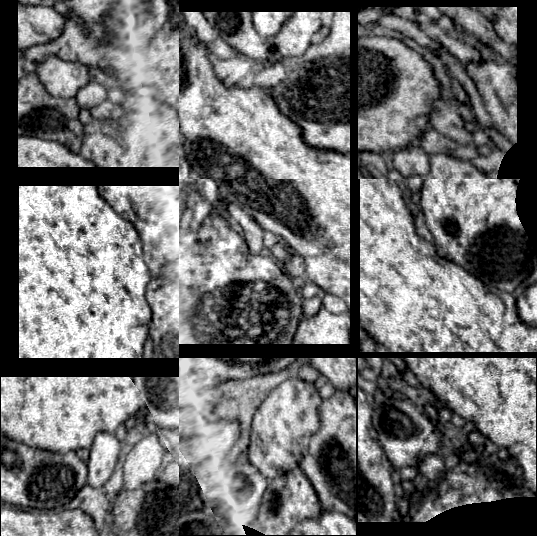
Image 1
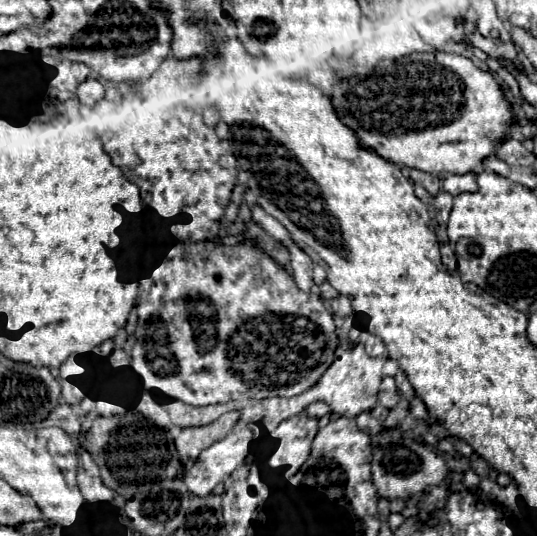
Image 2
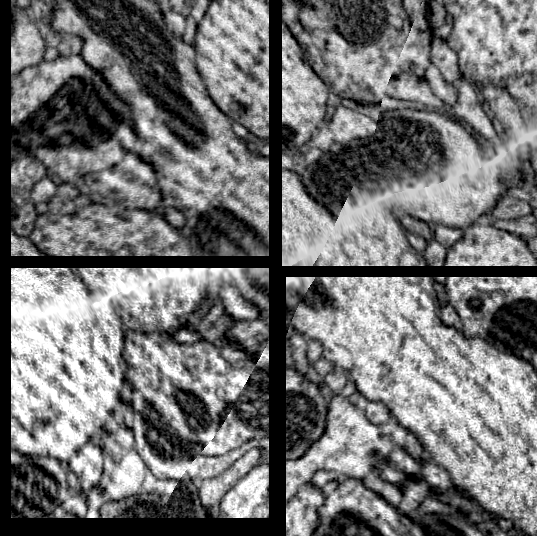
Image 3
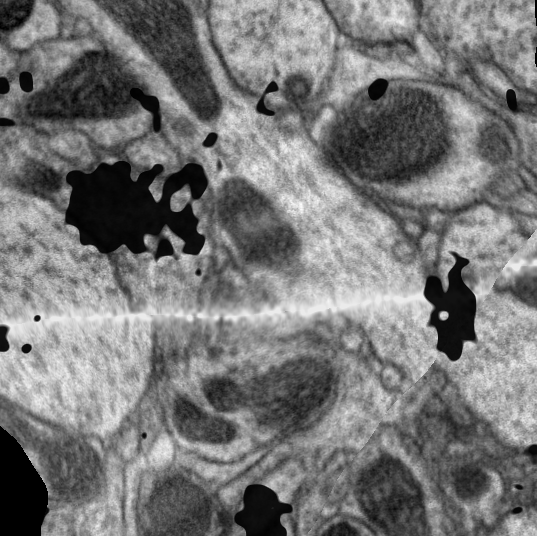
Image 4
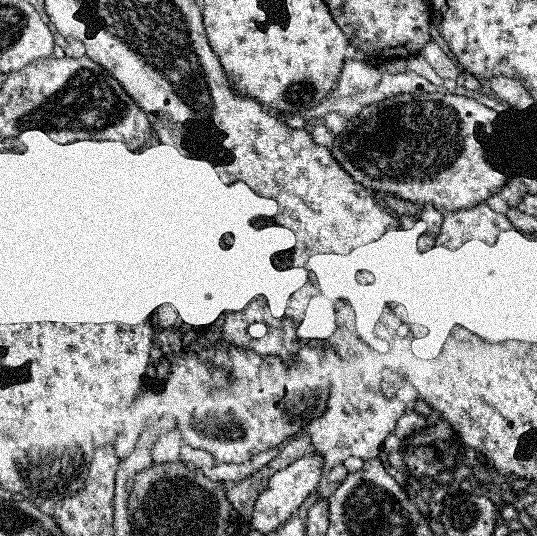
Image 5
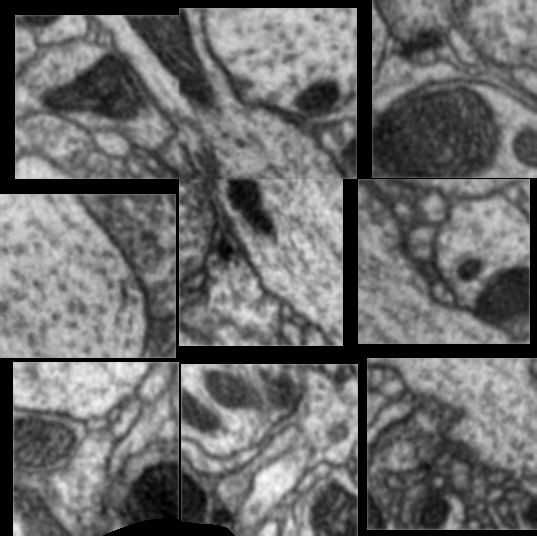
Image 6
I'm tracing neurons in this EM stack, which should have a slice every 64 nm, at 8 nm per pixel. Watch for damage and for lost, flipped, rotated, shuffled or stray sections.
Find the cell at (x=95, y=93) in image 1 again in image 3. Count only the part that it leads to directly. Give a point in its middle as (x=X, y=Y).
(x=42, y=192)

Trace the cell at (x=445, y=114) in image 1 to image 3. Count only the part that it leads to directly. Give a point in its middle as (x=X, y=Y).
(x=509, y=209)

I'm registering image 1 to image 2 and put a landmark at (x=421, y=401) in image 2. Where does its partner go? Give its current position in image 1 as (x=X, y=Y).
(x=408, y=367)

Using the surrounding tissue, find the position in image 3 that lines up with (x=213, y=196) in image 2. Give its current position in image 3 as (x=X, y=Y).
(x=190, y=285)

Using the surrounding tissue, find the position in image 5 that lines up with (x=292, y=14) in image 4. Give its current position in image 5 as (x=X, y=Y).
(x=295, y=24)

